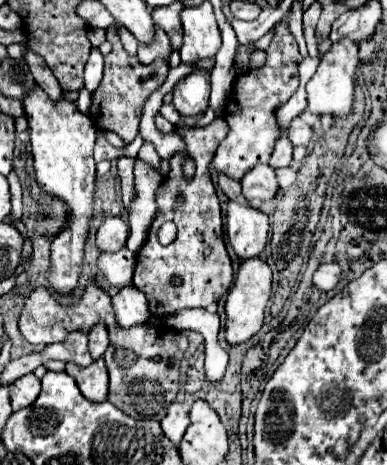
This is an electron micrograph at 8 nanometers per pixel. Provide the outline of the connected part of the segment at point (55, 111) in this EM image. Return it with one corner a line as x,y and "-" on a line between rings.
40,86
28,92
22,100
24,114
28,120
32,156
34,156
34,170
36,180
44,188
44,192
62,198
70,208
70,222
68,226
52,238
52,264
48,272
50,284
60,292
68,294
76,288
78,274
82,270
82,256
84,256
84,242
88,234
88,224
92,218
92,204
94,204
94,178
96,178
96,162
92,158
92,148
96,140
96,126
94,122
80,114
76,102
66,100
50,100

